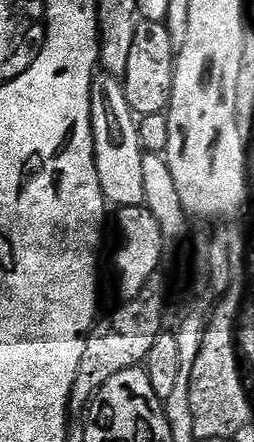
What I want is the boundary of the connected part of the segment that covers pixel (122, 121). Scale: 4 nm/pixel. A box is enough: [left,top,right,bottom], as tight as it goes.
[91,70,145,209]

